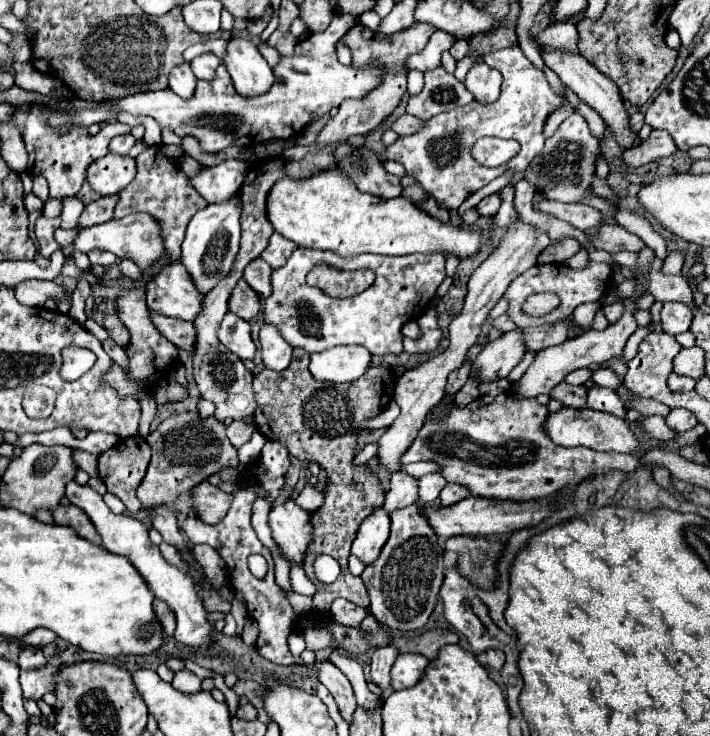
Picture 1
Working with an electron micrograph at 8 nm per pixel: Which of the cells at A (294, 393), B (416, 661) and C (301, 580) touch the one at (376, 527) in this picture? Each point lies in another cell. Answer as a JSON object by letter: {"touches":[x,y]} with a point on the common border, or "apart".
{"A":{"touches":[359,527]},"B":"apart","C":"apart"}

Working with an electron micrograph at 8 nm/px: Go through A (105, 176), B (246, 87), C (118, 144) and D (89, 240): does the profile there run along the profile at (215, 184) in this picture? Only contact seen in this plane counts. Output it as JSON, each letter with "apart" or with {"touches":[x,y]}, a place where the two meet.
{"A":"apart","B":"apart","C":"apart","D":"apart"}

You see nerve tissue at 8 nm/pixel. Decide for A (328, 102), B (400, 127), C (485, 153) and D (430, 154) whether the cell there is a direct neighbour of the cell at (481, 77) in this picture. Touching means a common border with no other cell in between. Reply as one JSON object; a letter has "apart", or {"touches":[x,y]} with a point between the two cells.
{"A":"apart","B":"apart","C":"apart","D":{"touches":[500,84]}}

